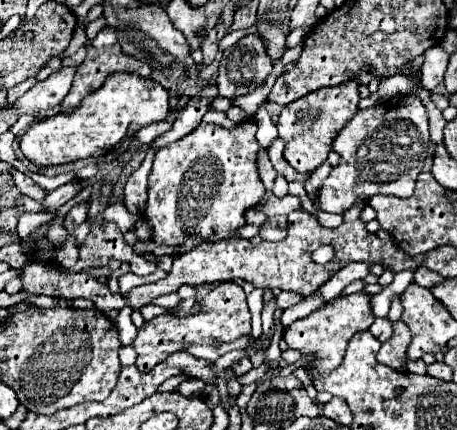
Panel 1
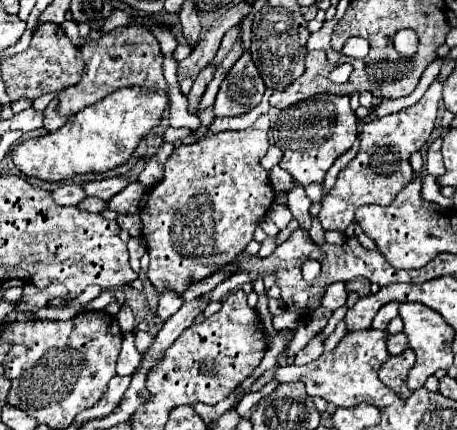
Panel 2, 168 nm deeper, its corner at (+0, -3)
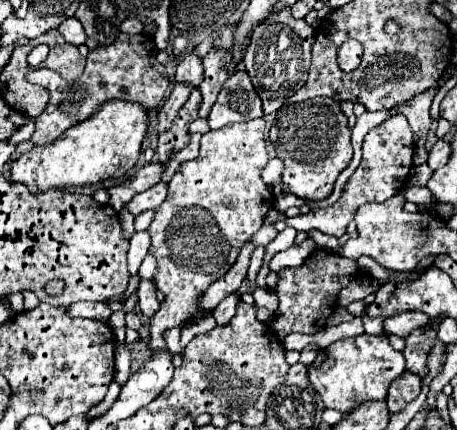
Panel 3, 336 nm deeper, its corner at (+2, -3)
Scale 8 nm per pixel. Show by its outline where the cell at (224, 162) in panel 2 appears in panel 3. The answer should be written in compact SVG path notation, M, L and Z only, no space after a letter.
M265 119L231 123L219 131L209 131L201 137L199 157L195 161L183 163L181 169L173 175L167 199L157 207L155 219L147 229L153 241L149 253L155 255L159 263L153 281L157 289L167 295L167 299L161 303L161 309L151 317L149 323L151 353L167 351L165 331L169 331L171 327L181 327L197 313L199 297L207 291L211 283L215 283L233 267L241 247L263 225L267 211L273 207L273 195L261 179L261 171L269 163L263 131L265 131Z

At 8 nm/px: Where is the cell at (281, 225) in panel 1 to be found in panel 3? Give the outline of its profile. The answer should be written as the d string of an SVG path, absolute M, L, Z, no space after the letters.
M231 293L229 297L225 297L225 299L223 299L215 309L213 309L213 317L215 317L215 321L217 321L219 327L227 325L227 323L235 317L235 313L237 313L235 309L237 309L239 301L241 301L239 293Z

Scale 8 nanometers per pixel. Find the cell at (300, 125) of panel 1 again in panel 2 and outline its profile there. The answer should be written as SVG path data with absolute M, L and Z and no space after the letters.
M317 95L309 97L297 105L291 105L289 109L283 109L275 121L273 127L273 143L283 151L281 167L301 185L309 183L321 183L327 169L333 165L333 161L345 153L357 139L357 117L355 111L349 105L349 95Z

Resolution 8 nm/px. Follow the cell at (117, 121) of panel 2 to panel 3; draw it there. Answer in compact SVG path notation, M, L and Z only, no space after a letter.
M107 101L95 117L67 129L63 137L55 139L51 145L35 147L29 153L23 153L11 165L11 181L23 183L33 195L39 195L49 189L65 189L65 187L83 187L95 185L105 179L123 177L129 169L135 167L141 141L147 131L147 111L139 109L139 105L131 105L125 101Z

